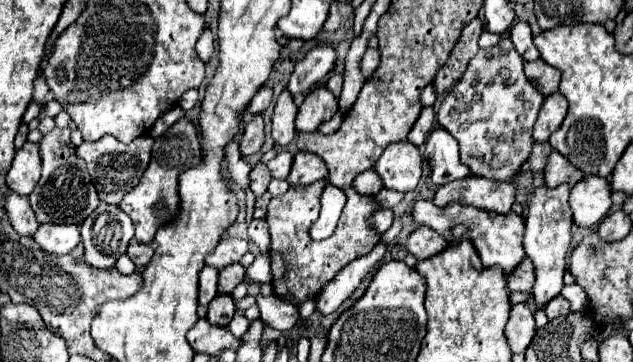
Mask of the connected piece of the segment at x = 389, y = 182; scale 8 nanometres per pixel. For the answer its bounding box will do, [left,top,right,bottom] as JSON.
[374,142,422,192]

